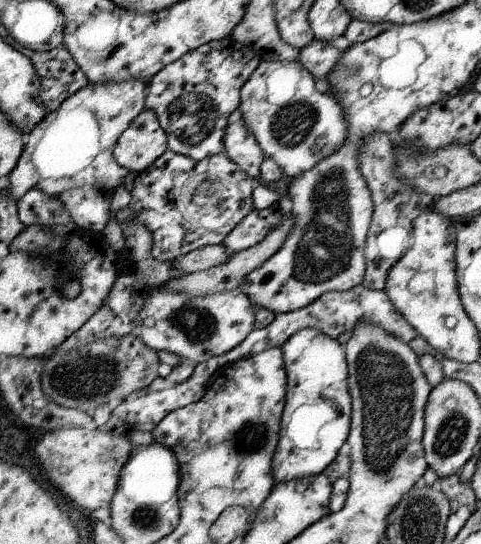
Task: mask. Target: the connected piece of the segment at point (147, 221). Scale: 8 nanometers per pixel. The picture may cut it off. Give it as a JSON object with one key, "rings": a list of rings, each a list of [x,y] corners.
{"rings":[[[164,151],[144,173],[126,173],[120,185],[130,193],[130,215],[152,233],[150,255],[158,263],[172,263],[190,251],[220,245],[252,213],[252,189],[258,181],[248,177],[224,151],[198,163],[174,151]]]}

